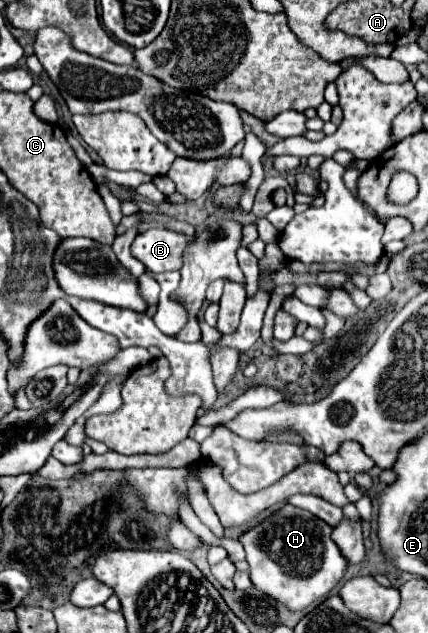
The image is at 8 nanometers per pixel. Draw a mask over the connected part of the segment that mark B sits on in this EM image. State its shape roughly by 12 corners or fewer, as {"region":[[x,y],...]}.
{"region":[[165,227],[137,235],[131,253],[153,273],[179,271],[193,235]]}

